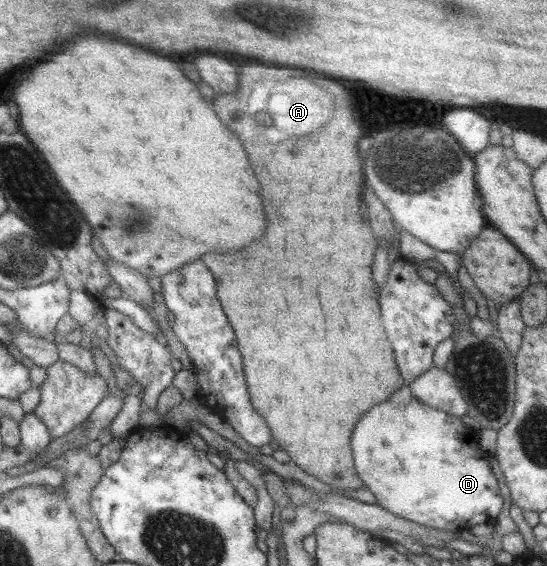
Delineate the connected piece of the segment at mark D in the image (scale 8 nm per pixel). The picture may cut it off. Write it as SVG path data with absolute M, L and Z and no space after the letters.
M404 384L401 388L397 388L387 400L375 404L375 406L369 408L369 410L359 418L359 422L355 424L355 430L352 431L352 436L350 437L350 446L355 472L362 481L364 488L371 491L376 499L376 503L381 506L381 508L385 508L385 510L395 516L400 516L405 520L410 520L429 527L431 531L438 529L461 532L466 529L469 530L472 526L475 526L475 524L495 524L497 514L501 512L503 498L501 498L501 494L499 494L499 486L497 486L497 480L490 467L493 455L489 454L487 451L483 451L478 445L478 436L475 428L471 430L471 428L468 428L461 422L459 417L449 415L436 408L431 408L423 404L420 400L415 399L407 384Z

